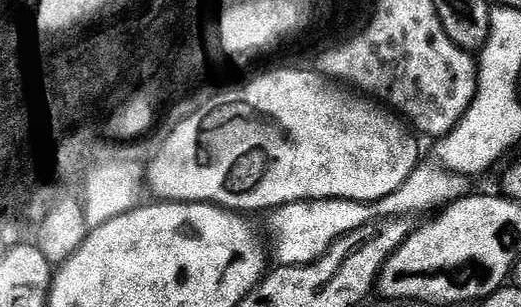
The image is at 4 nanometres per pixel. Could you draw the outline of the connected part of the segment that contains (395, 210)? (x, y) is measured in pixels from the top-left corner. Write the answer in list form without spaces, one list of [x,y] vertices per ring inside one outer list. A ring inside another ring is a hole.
[[[422,161],[406,178],[404,185],[400,185],[400,189],[396,189],[391,195],[376,203],[358,203],[354,199],[311,199],[301,203],[286,203],[273,212],[274,231],[278,234],[278,255],[282,258],[279,260],[286,265],[315,263],[340,237],[360,229],[365,223],[373,223],[383,217],[411,217],[410,215],[416,214],[417,211],[433,212],[435,209],[445,209],[457,199],[464,199],[471,194],[470,183],[471,180],[459,171],[450,171],[449,168],[434,161],[431,163]]]

